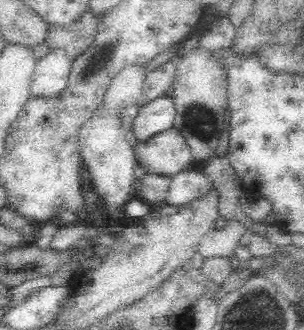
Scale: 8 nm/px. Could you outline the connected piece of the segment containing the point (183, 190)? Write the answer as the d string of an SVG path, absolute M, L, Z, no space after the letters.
M197 166L181 170L171 178L164 203L179 206L191 202L209 186L209 183L211 182Z

